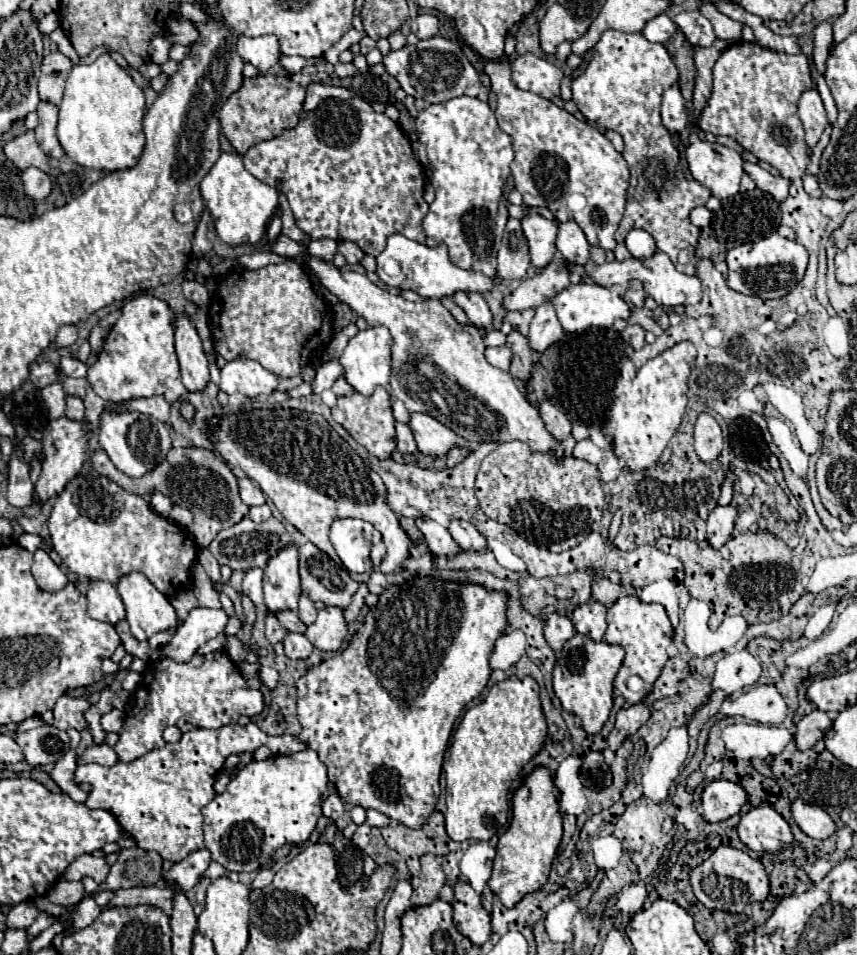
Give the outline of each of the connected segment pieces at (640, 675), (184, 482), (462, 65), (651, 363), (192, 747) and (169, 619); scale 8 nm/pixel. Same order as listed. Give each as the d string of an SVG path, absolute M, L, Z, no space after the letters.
M624 596L608 608L608 628L604 640L626 650L626 658L614 680L614 694L624 696L628 706L642 702L644 696L652 690L652 684L658 680L664 664L670 658L668 648L672 644L672 634L674 628L662 604L646 604L638 596Z
M172 448L168 452L166 460L162 464L158 464L154 470L150 470L150 474L144 474L142 478L130 478L130 476L122 474L120 470L116 470L114 464L110 462L110 458L106 458L104 450L94 450L90 454L90 464L92 464L94 472L110 478L112 482L118 482L118 486L122 486L126 492L132 492L138 496L160 492L160 494L166 494L172 500L172 504L178 504L178 506L190 510L194 516L192 536L200 548L206 548L220 530L230 528L230 526L238 524L244 516L248 516L248 506L240 500L240 494L238 494L236 476L226 466L226 462L218 454L214 456L214 452L210 452L210 450Z
M434 36L428 40L420 40L416 46L404 46L400 50L390 50L384 56L384 68L390 76L394 76L402 90L414 98L424 98L430 104L446 102L456 96L478 96L482 82L474 66L462 54L460 44Z
M680 342L648 360L640 370L636 370L636 376L632 380L624 380L620 374L616 376L608 422L602 426L602 432L610 438L614 454L620 460L626 460L626 468L630 468L630 472L654 468L662 450L678 432L678 426L686 412L688 376L692 372L694 358L694 344Z
M228 724L214 730L196 728L186 732L176 744L152 750L134 762L118 760L114 766L78 766L76 782L88 782L92 792L84 802L90 808L102 808L116 816L126 834L136 840L142 850L154 850L166 860L180 862L194 850L202 850L202 808L214 800L214 782L226 758L238 752L254 752L260 746L270 746L274 754L294 754L304 750L294 736L270 736L256 724Z
M142 572L124 574L116 588L122 596L126 620L134 638L148 640L156 632L168 628L176 630L178 618L172 604L168 602L168 596L158 592Z

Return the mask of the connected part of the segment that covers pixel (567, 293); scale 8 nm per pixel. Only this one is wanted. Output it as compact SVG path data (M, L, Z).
M586 282L570 284L566 290L552 296L550 302L556 308L558 320L566 332L582 332L586 328L608 328L614 324L614 320L618 318L626 320L630 314L628 304L618 296L616 290L602 288L598 284L586 284Z

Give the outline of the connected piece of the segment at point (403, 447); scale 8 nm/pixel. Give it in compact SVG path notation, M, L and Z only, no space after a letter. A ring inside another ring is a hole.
M396 422L396 440L398 440L398 450L404 452L404 454L406 454L406 452L412 454L412 452L418 450L410 428L408 428L406 424L402 424L402 422Z

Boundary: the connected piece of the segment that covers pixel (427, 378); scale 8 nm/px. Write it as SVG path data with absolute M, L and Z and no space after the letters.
M280 234L272 242L272 252L296 260L310 268L310 272L334 294L348 304L368 326L384 324L392 338L392 396L400 398L410 412L426 412L438 418L444 426L454 430L468 442L510 442L522 440L534 452L548 452L556 456L572 454L576 440L570 436L562 444L546 432L538 410L516 388L514 378L488 364L484 358L484 340L476 326L458 324L440 300L408 302L400 294L390 294L372 283L364 274L336 268L332 262L310 256L304 244Z

